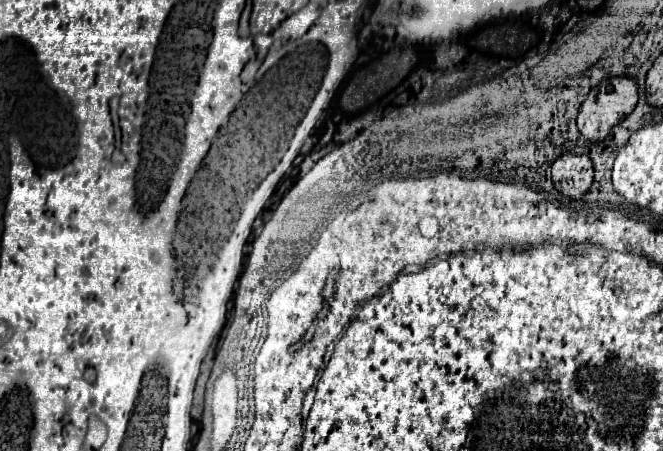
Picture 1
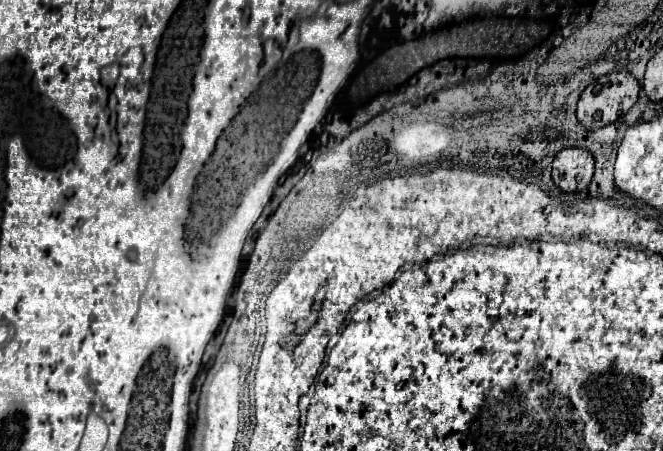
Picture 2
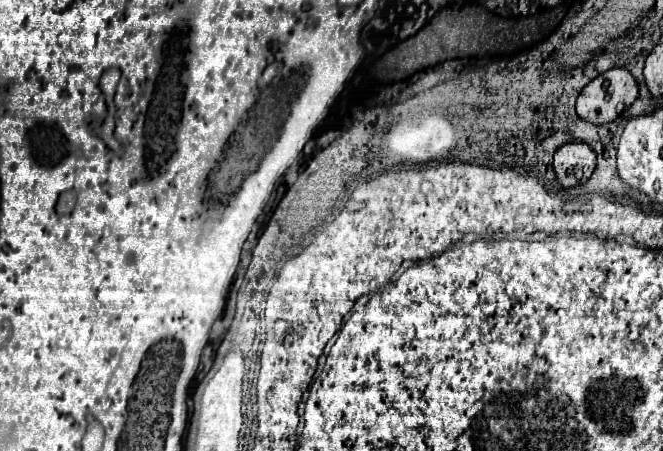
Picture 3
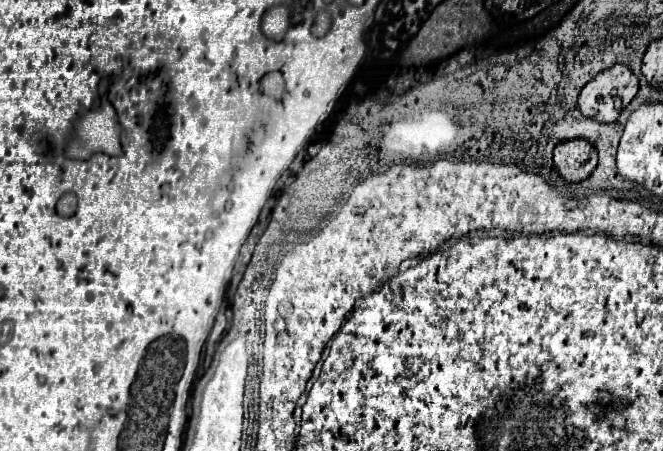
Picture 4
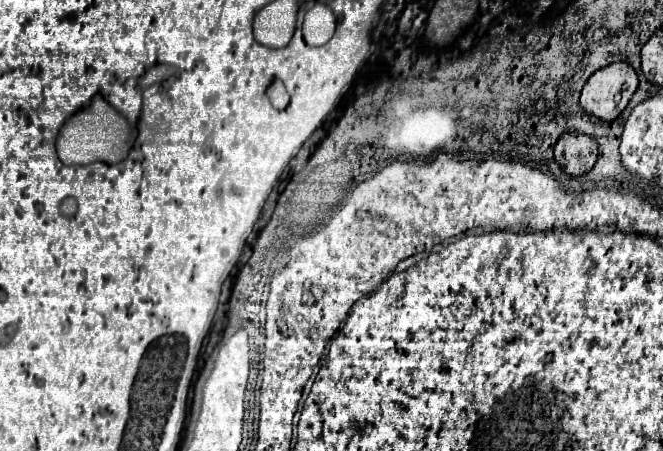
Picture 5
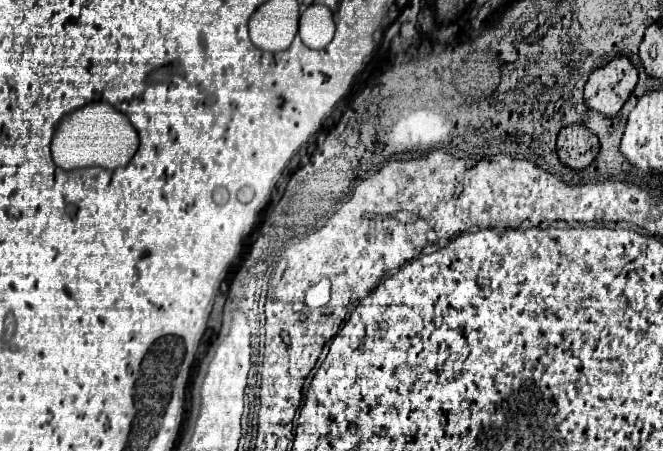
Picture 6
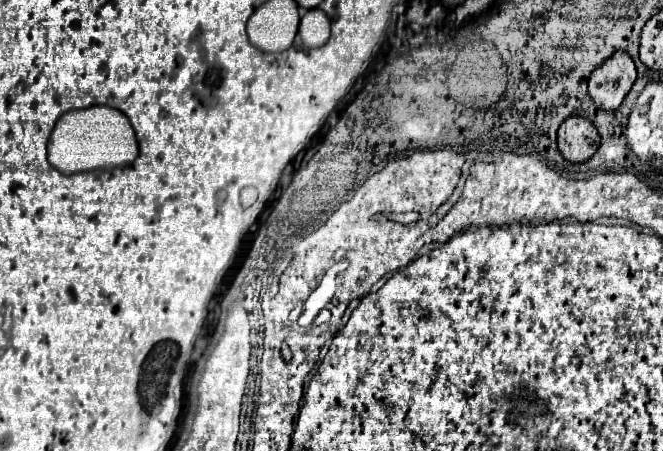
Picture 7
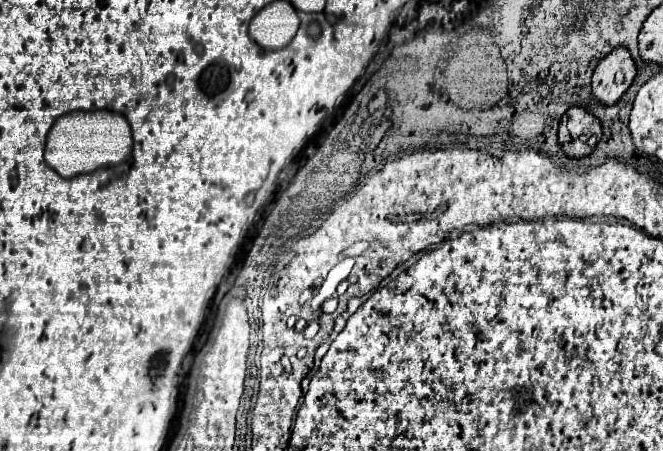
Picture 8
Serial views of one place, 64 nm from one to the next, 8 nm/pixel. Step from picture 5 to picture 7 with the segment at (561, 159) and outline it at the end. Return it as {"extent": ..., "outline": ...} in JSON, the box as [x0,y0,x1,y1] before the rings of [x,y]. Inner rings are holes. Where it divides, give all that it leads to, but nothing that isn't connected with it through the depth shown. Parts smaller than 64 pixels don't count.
{"extent":[558,116,600,164],"outline":[[[572,116],[558,128],[558,150],[572,164],[582,164],[592,158],[598,146],[600,134],[586,118]]]}

